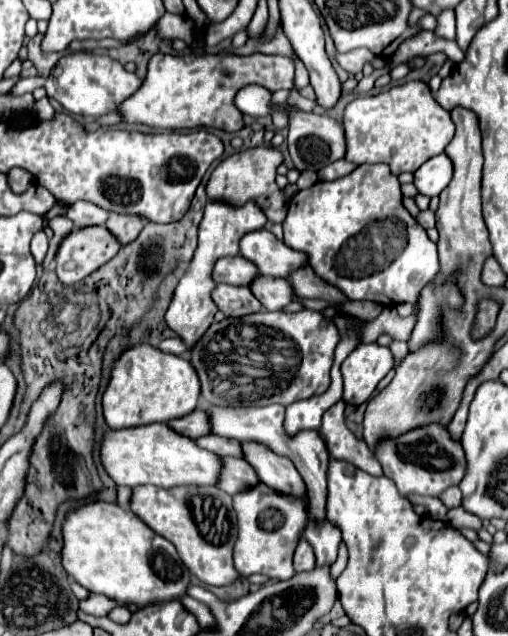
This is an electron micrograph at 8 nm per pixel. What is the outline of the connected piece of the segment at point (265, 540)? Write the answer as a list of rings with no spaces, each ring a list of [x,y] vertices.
[[[257,483],[253,489],[233,495],[233,507],[237,513],[239,529],[233,547],[233,565],[237,573],[243,577],[263,573],[273,581],[287,581],[289,577],[293,577],[293,551],[307,521],[305,499],[285,497],[281,493],[269,491],[265,483]]]

